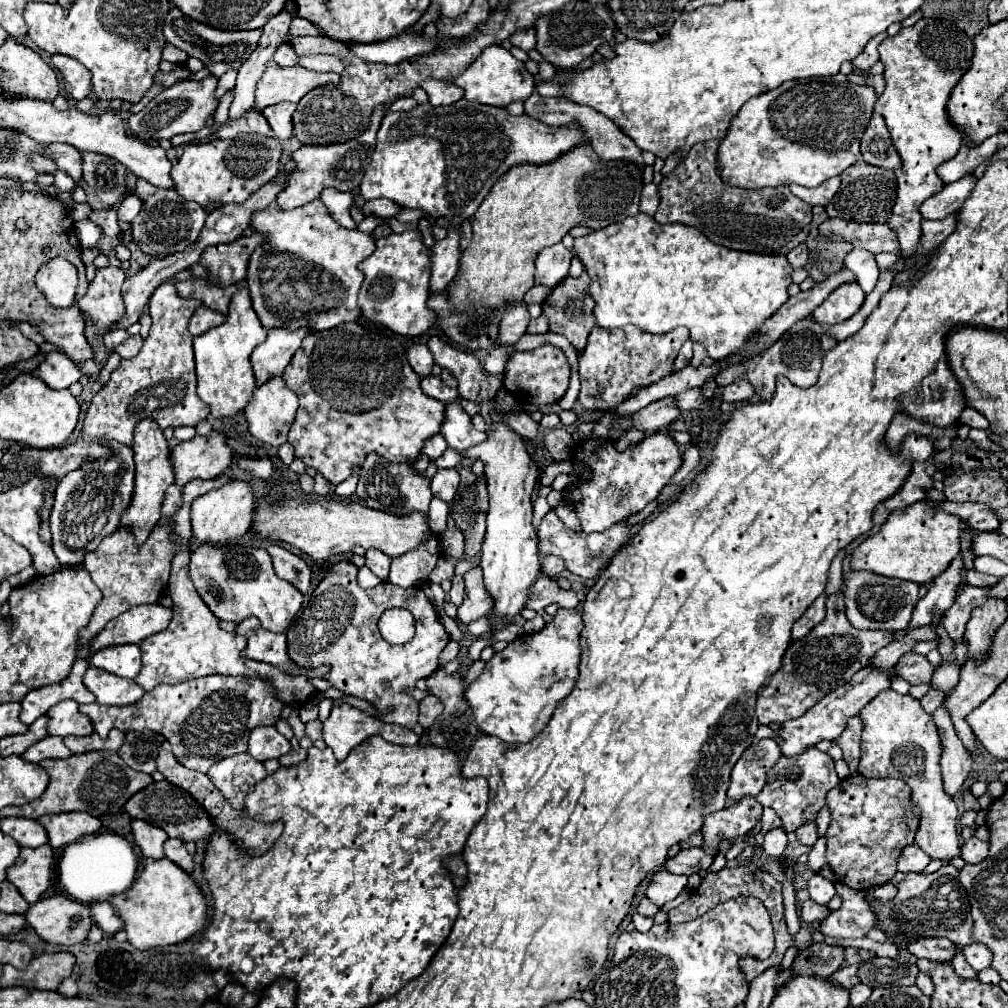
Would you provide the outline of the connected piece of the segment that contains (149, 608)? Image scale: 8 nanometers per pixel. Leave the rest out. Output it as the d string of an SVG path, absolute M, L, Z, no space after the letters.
M161 604L133 606L119 618L113 618L95 638L91 638L91 654L117 644L137 644L151 634L157 634L167 628L171 620L171 610Z

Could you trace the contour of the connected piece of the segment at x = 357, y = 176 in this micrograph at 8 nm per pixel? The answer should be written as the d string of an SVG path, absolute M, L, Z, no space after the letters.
M383 106L383 110L377 110L375 118L371 118L369 130L365 134L361 134L359 138L353 138L353 142L345 142L339 146L301 146L299 150L295 150L291 154L295 168L289 172L289 182L285 184L285 190L281 190L277 196L279 210L291 210L291 208L303 206L303 204L319 198L323 188L329 188L329 186L337 188L339 192L349 192L349 190L357 188L369 166L369 158L375 152L375 134L379 130L385 110L387 110L385 106Z

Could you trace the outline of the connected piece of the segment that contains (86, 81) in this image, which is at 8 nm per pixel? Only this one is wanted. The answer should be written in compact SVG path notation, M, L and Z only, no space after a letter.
M53 54L53 66L61 72L63 82L65 82L65 90L69 92L71 98L83 100L83 98L89 96L89 92L91 92L91 72L87 72L83 64L79 64L77 60L73 60L69 56Z

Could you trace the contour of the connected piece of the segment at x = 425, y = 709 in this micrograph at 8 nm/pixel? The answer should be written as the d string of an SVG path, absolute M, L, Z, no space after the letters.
M429 694L427 698L419 702L419 724L423 728L431 728L441 712L443 712L443 704L435 696Z

